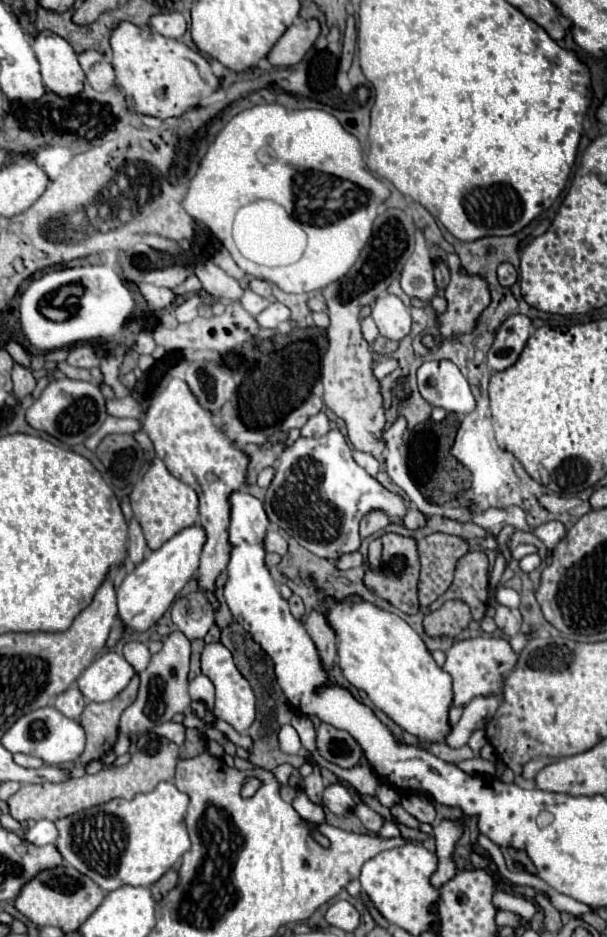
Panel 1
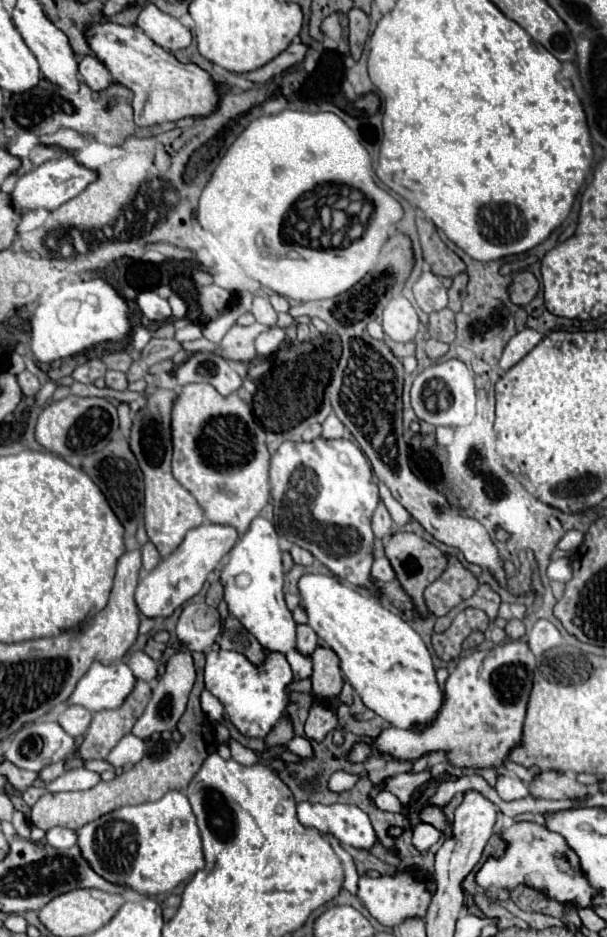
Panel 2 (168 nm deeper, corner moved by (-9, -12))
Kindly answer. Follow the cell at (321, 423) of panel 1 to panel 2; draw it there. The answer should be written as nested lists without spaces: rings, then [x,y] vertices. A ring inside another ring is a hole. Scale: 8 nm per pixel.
[[[330,414],[330,416],[326,418],[326,422],[322,424],[322,438],[324,438],[324,440],[348,438],[348,432],[346,432],[344,424],[342,424],[334,414]]]

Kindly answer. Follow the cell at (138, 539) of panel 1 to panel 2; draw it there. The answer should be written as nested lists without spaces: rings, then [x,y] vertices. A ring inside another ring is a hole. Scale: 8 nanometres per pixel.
[[[146,542],[142,546],[142,570],[150,572],[158,562],[160,562],[160,554],[158,554],[156,546],[152,542]]]

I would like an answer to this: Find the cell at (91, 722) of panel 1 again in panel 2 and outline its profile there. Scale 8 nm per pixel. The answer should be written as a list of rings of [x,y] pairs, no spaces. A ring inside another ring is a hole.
[[[138,680],[136,688],[120,708],[96,712],[80,744],[80,758],[104,760],[110,754],[110,750],[132,730],[134,722],[140,718],[148,700],[150,700],[150,684],[144,680]]]

